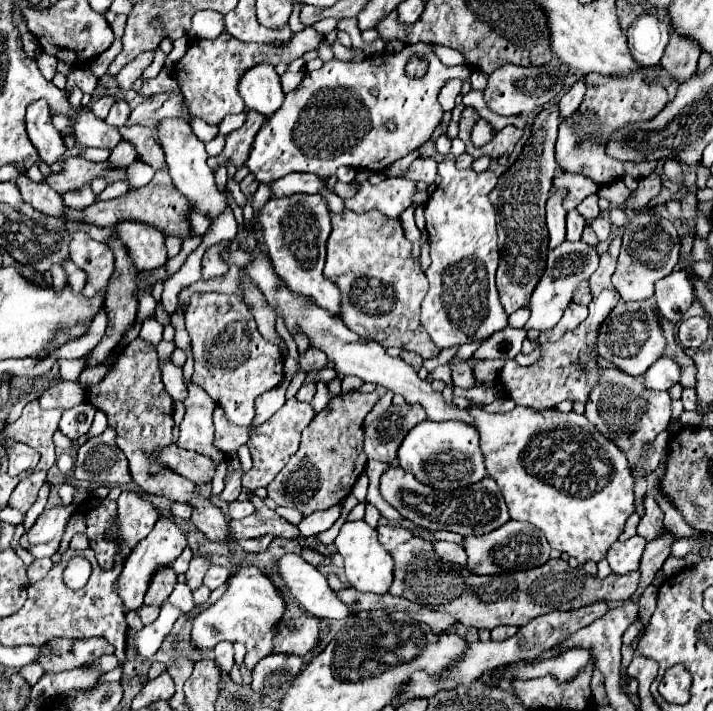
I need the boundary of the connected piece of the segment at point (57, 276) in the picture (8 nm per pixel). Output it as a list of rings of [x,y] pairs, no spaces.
[[[61,266],[51,268],[51,278],[53,278],[53,284],[55,284],[55,292],[63,290],[63,286],[67,282],[67,274],[65,274],[65,270]]]

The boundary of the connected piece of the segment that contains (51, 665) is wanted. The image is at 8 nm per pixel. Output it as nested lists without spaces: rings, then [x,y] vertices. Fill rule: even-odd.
[[[103,638],[59,640],[59,642],[51,640],[43,650],[39,664],[47,672],[63,672],[85,666],[103,654],[115,654],[115,648],[109,642],[103,642]],[[53,650],[59,650],[59,654],[55,654]]]

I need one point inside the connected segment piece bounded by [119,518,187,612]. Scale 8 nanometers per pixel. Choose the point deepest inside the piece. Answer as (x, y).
(162, 547)

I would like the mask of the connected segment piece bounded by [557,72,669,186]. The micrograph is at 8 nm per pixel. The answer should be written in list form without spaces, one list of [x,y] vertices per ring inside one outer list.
[[[631,72],[625,78],[587,74],[585,86],[587,86],[587,92],[585,92],[581,108],[569,120],[563,120],[559,126],[559,138],[557,138],[559,168],[565,172],[585,174],[599,186],[611,184],[625,174],[629,174],[633,178],[645,178],[651,172],[655,172],[657,162],[619,162],[615,158],[609,158],[605,154],[605,140],[619,126],[625,126],[625,124],[637,122],[637,120],[655,118],[663,110],[663,106],[669,102],[667,90],[657,82],[645,80],[645,76],[639,72]]]

